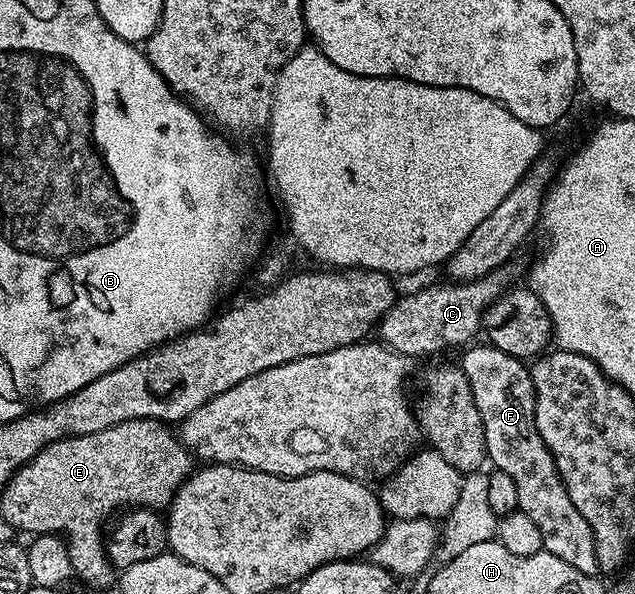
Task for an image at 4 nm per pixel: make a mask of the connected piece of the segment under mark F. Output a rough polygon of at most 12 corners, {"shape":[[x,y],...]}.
{"shape":[[496,346],[461,369],[485,424],[490,465],[517,486],[517,509],[544,551],[600,568],[535,428],[530,369]]}

